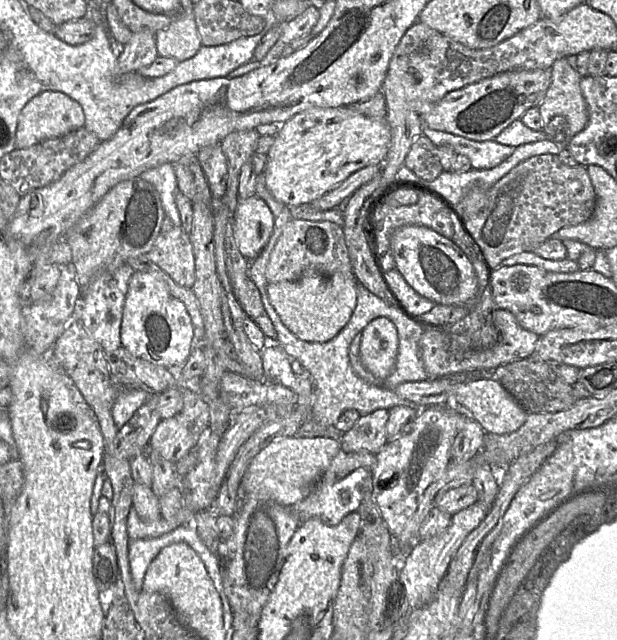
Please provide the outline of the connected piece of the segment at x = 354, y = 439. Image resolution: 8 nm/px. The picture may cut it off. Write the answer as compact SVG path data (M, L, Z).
M378 409L361 415L355 425L342 434L340 447L344 452L369 451L376 454L388 441L386 424L389 410Z

